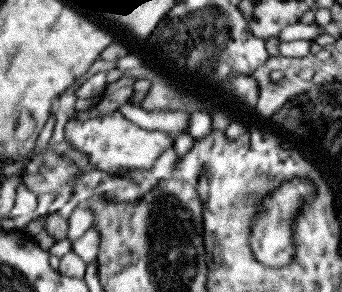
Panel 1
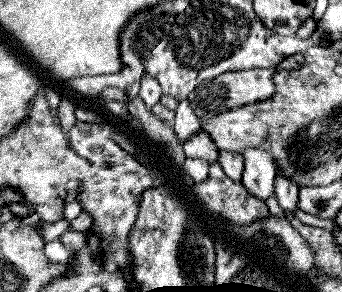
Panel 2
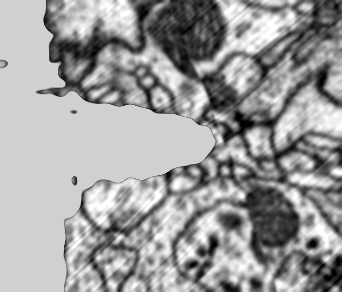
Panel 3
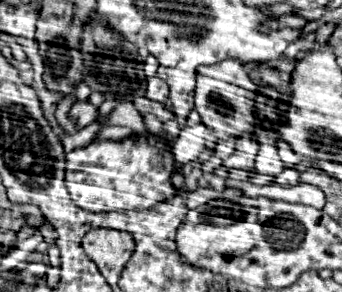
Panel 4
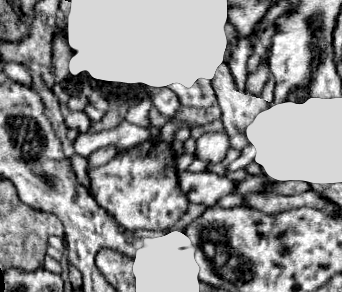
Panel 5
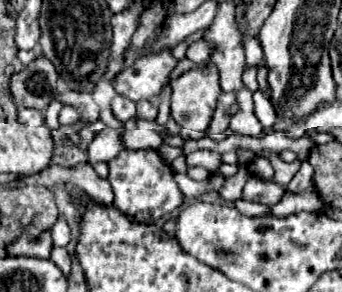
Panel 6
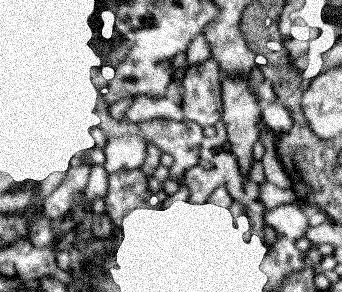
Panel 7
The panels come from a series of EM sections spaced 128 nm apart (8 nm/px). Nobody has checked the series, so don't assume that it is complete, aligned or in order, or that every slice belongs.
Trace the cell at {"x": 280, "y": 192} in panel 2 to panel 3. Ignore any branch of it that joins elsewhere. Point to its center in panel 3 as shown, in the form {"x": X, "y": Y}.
{"x": 306, "y": 111}

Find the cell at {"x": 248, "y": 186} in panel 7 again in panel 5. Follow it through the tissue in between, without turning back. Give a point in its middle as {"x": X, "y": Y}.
{"x": 295, "y": 185}

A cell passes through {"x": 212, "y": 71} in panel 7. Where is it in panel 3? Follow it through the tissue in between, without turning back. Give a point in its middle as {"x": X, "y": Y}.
{"x": 222, "y": 92}

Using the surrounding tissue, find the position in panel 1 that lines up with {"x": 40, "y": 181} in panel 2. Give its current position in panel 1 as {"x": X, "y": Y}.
{"x": 36, "y": 187}

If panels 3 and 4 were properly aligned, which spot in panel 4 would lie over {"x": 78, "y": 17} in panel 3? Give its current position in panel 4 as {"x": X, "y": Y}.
{"x": 61, "y": 8}

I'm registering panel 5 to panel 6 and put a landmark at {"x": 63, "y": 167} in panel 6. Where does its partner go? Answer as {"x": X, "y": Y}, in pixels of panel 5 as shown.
{"x": 51, "y": 172}

